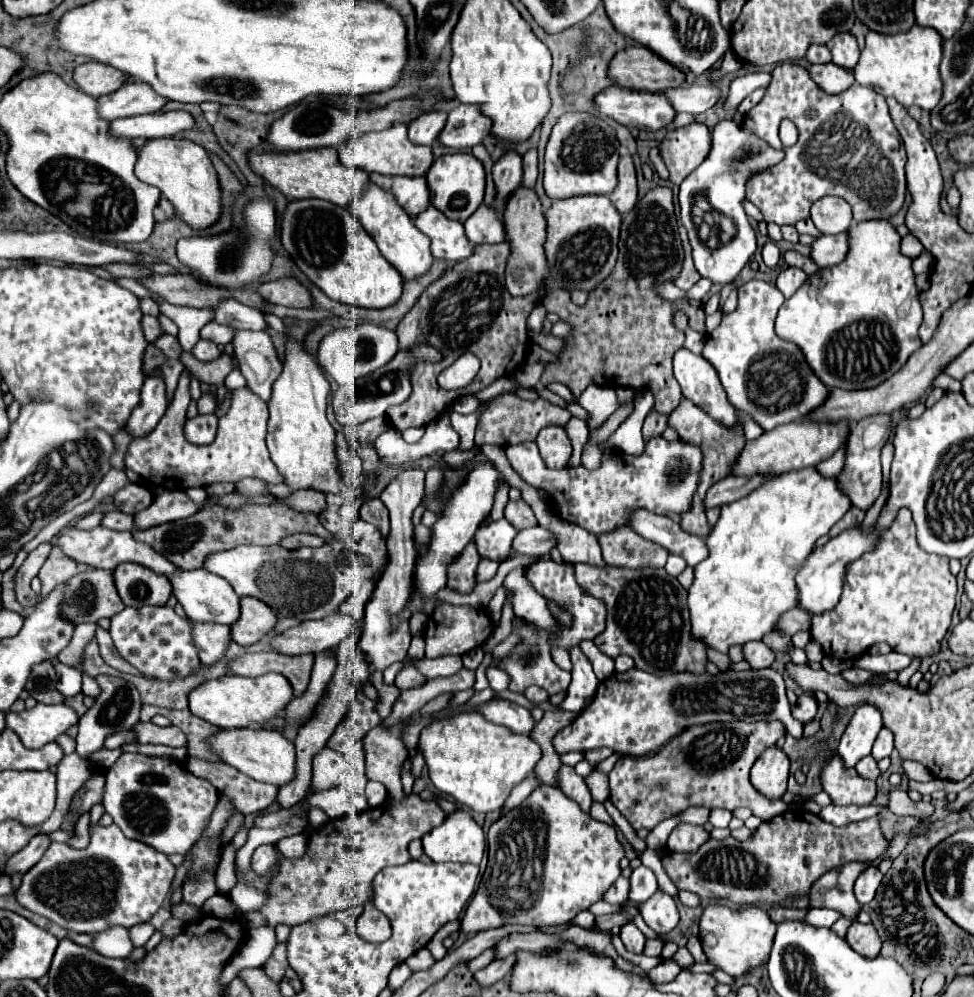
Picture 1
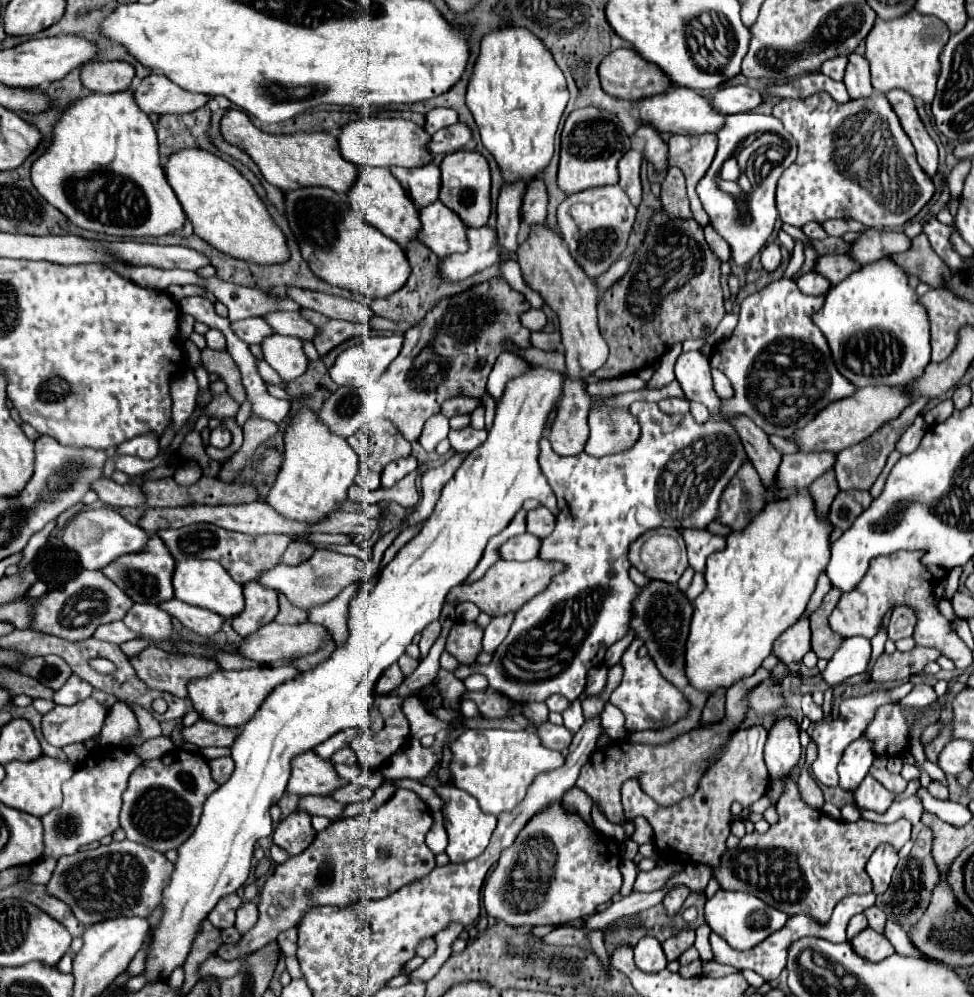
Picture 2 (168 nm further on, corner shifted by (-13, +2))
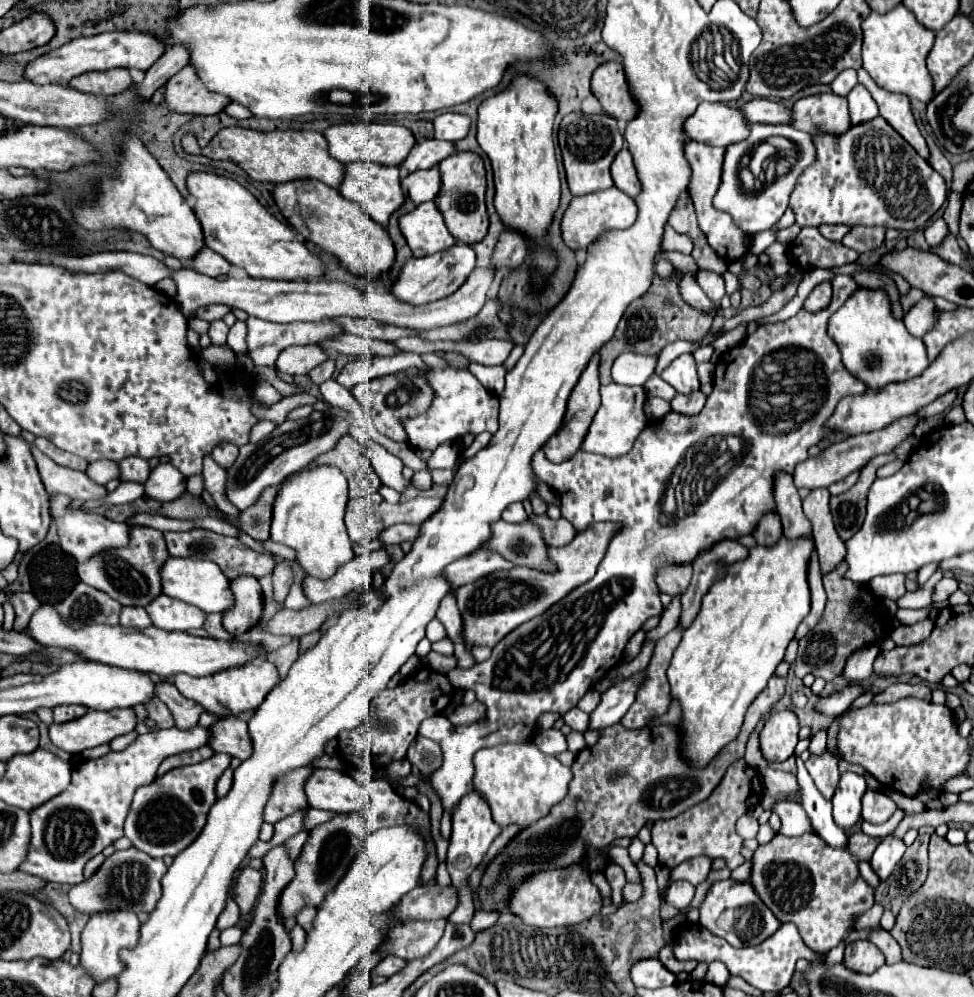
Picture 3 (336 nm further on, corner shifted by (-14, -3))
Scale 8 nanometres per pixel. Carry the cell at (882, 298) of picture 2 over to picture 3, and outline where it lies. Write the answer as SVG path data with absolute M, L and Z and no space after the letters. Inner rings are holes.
M858 288L838 308L828 322L828 334L838 344L842 362L850 374L864 380L868 388L884 388L890 382L902 382L920 376L928 368L924 342L912 336L900 318L894 318L890 298L882 288Z

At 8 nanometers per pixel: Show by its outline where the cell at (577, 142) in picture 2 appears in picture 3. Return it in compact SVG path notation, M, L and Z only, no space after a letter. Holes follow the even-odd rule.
M572 112L560 124L558 142L560 142L566 180L572 196L584 196L590 192L606 190L614 184L610 176L610 164L624 146L624 136L620 134L614 116Z

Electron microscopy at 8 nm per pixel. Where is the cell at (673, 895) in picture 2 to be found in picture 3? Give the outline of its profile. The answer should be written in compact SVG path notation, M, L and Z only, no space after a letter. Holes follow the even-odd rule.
M676 882L666 892L666 902L674 908L686 908L694 896L694 886L688 882Z

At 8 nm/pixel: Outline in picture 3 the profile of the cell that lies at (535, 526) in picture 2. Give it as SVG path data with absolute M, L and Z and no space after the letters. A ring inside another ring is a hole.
M532 514L530 516L530 522L540 528L544 542L551 547L565 546L572 540L572 536L574 536L572 524L568 520L564 520L564 518L552 520L546 514L540 514L540 516L538 514Z

